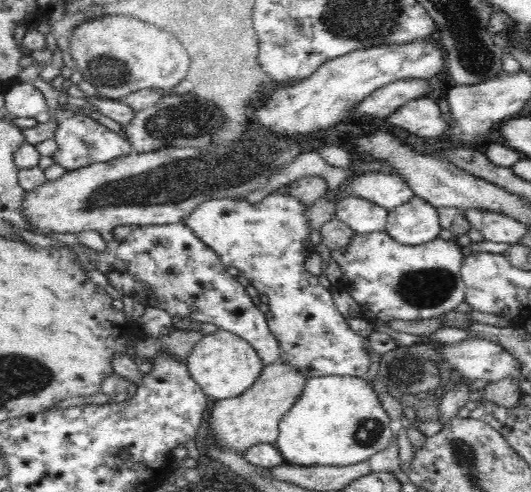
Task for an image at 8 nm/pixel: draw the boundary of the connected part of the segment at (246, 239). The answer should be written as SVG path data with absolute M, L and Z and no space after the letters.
M282 190L270 194L254 205L248 203L246 198L210 200L194 208L194 212L181 222L186 223L204 244L218 253L226 268L234 266L251 285L255 285L259 293L268 296L269 311L265 315L270 333L278 341L281 350L279 360L293 366L302 376L336 375L364 378L371 364L370 357L364 350L369 347L369 341L350 329L347 320L332 301L333 288L326 289L320 284L318 277L310 274L305 267L307 256L310 256L315 248L310 241L314 232L310 231L304 216L308 208L308 205L300 203Z

